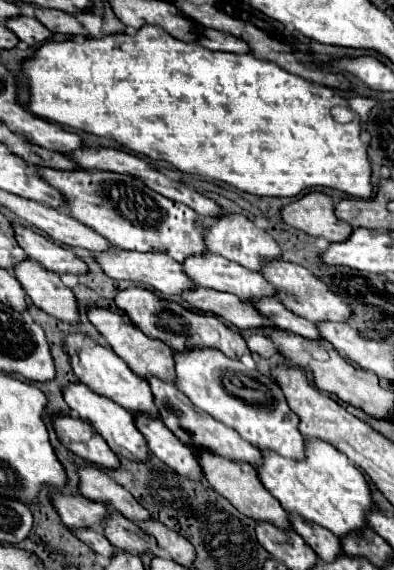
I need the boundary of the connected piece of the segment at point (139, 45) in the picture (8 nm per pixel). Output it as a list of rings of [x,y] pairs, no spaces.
[[[143,25],[143,29],[137,29],[133,35],[117,33],[117,35],[107,35],[101,39],[85,37],[83,41],[75,41],[75,39],[47,41],[39,49],[35,49],[31,57],[23,59],[19,65],[21,65],[21,73],[25,75],[27,85],[29,85],[29,111],[31,113],[35,113],[43,119],[49,119],[53,123],[59,123],[59,125],[69,125],[73,129],[81,129],[81,131],[93,133],[97,137],[113,139],[119,145],[125,145],[127,149],[141,153],[149,159],[173,163],[175,169],[179,169],[183,173],[219,179],[219,181],[225,181],[225,183],[237,187],[239,191],[253,193],[253,195],[269,195],[269,197],[295,197],[303,189],[309,189],[309,187],[331,187],[331,189],[339,189],[339,191],[359,197],[359,199],[369,199],[373,193],[373,185],[369,179],[371,167],[367,161],[367,143],[361,139],[359,121],[351,121],[351,123],[343,125],[331,117],[331,107],[347,105],[345,97],[337,95],[329,87],[323,87],[323,85],[305,81],[293,73],[287,73],[271,61],[259,61],[251,53],[235,55],[235,53],[227,53],[227,51],[209,51],[197,43],[185,43],[185,41],[173,39],[169,33],[165,33],[163,29],[157,29],[153,25]]]

